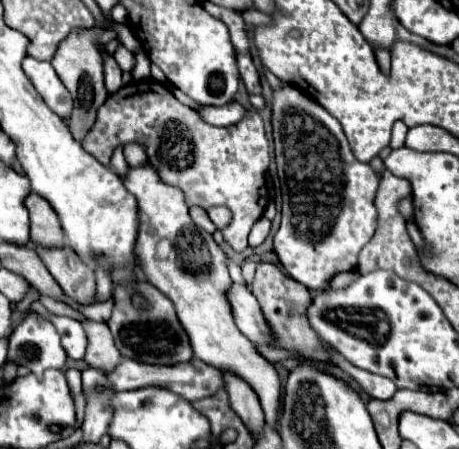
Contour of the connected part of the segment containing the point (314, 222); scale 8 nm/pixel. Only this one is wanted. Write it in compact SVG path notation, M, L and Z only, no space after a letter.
M281 82L281 88L273 90L271 112L277 174L283 194L283 216L281 228L275 234L275 254L293 280L305 284L311 290L327 290L331 276L357 268L361 248L375 234L375 194L379 176L369 164L363 164L353 156L341 124L315 98L307 96L295 84Z

